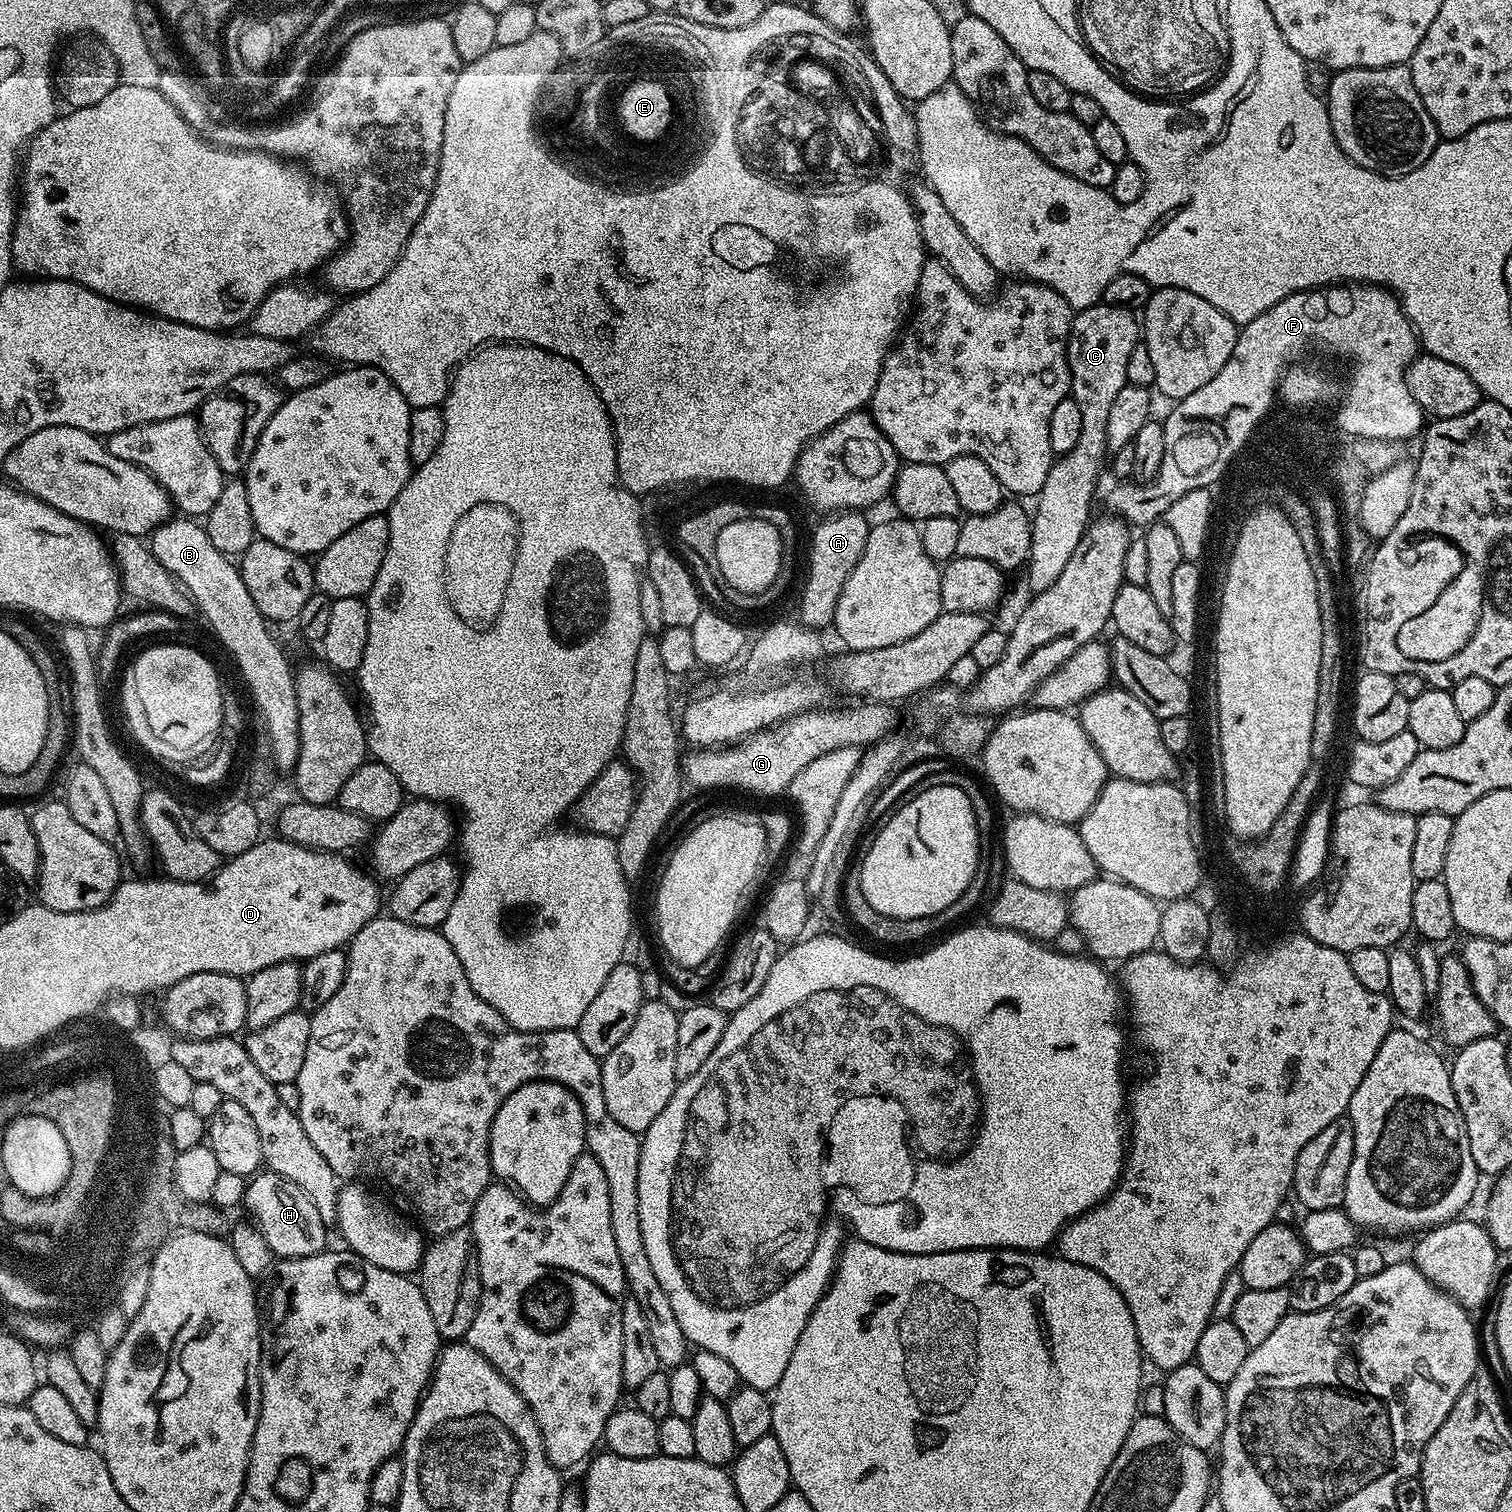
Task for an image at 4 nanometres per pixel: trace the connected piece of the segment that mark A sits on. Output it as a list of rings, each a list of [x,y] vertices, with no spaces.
[[[840,510],[828,514],[812,532],[812,549],[808,552],[808,577],[804,580],[804,589],[800,592],[799,623],[813,630],[824,630],[832,624],[838,606],[838,598],[842,594],[842,586],[846,586],[846,578],[852,568],[862,558],[862,550],[866,546],[870,520],[860,510]]]

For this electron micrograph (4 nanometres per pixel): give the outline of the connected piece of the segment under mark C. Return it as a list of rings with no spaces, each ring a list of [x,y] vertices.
[[[1098,303],[1089,308],[1081,308],[1073,315],[1072,329],[1068,335],[1068,369],[1072,386],[1070,398],[1078,402],[1082,410],[1082,430],[1074,450],[1064,456],[1053,459],[1050,474],[1042,482],[1042,490],[1035,497],[1036,513],[1031,513],[1032,541],[1030,554],[1026,561],[1028,568],[1029,593],[1050,590],[1062,574],[1070,554],[1084,537],[1084,529],[1090,523],[1088,507],[1092,504],[1092,495],[1096,492],[1096,483],[1100,480],[1100,467],[1105,467],[1109,455],[1106,438],[1106,422],[1110,422],[1110,409],[1114,398],[1128,383],[1126,362],[1134,346],[1141,343],[1142,328],[1127,308]]]

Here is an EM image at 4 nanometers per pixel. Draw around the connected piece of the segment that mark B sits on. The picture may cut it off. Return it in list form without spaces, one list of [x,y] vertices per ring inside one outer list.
[[[170,518],[150,534],[154,558],[158,558],[160,565],[192,597],[193,605],[208,619],[221,646],[240,667],[240,676],[256,703],[255,711],[264,715],[262,728],[268,735],[275,767],[281,773],[291,773],[298,762],[300,749],[300,715],[293,665],[288,665],[287,654],[280,649],[274,633],[267,629],[268,621],[258,606],[254,606],[254,598],[250,598],[250,590],[246,590],[246,582],[242,582],[239,567],[216,549],[214,542],[210,542],[208,531],[195,519],[176,519]]]

